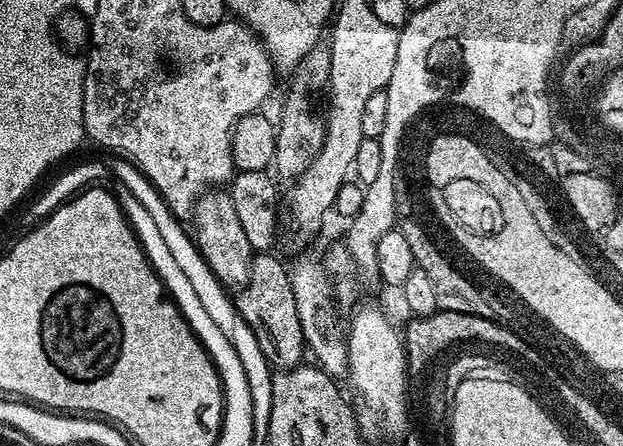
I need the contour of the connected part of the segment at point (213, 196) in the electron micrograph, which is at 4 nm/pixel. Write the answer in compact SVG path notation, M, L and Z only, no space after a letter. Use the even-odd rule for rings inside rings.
M213 188L201 196L196 201L190 226L194 231L196 246L221 284L232 292L246 286L250 280L250 264L254 251L246 240L245 233L242 232L241 221L238 220L237 210L234 208L229 191L224 188Z

